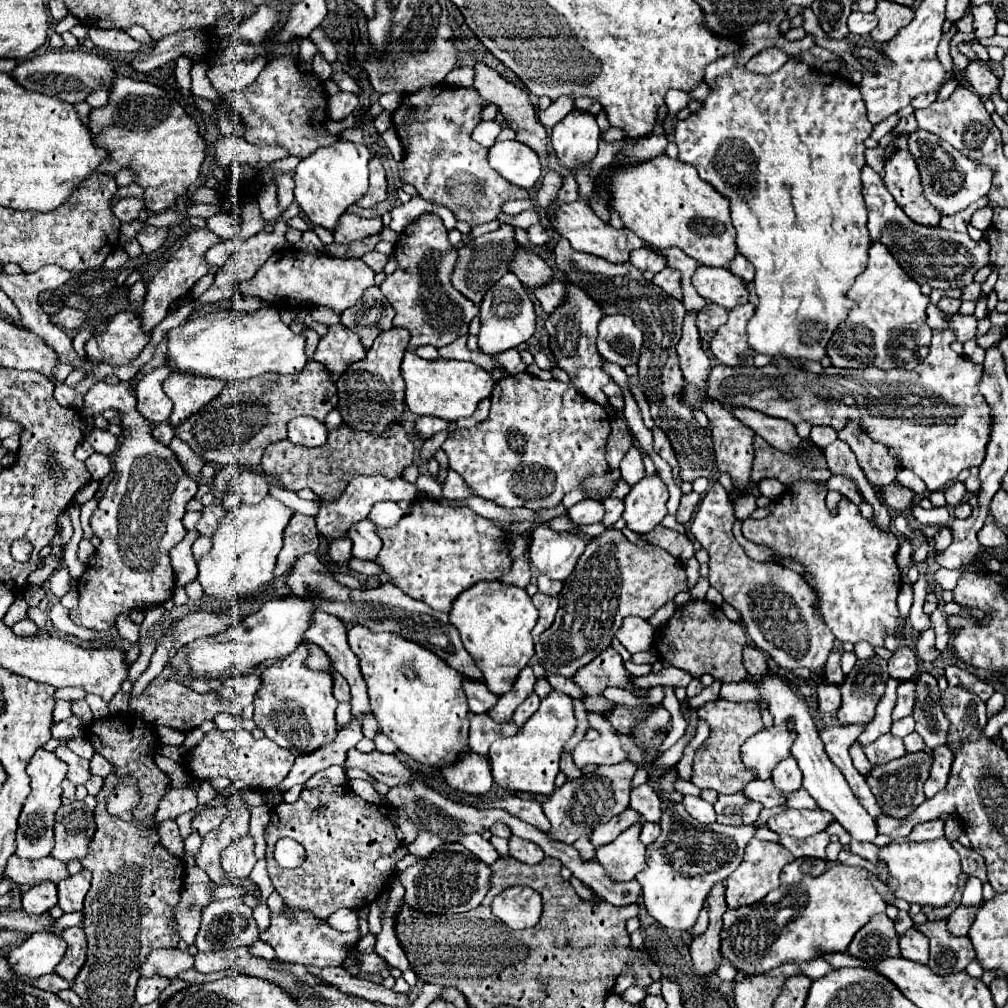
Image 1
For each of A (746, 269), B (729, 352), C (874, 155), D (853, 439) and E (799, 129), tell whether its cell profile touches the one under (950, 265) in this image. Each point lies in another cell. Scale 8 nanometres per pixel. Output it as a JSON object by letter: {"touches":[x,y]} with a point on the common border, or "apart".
{"A":"apart","B":"apart","C":{"touches":[873,169]},"D":"apart","E":{"touches":[864,202]}}

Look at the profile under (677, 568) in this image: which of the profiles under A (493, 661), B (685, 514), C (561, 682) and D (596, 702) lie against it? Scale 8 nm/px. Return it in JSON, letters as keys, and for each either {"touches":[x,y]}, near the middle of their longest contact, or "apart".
{"A":{"touches":[534,648]},"B":"apart","C":{"touches":[559,674]},"D":{"touches":[591,661]}}

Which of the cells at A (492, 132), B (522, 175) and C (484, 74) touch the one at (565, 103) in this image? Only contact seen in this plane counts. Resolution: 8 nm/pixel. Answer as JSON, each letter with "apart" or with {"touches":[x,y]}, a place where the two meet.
{"A":"apart","B":"apart","C":{"touches":[541,121]}}

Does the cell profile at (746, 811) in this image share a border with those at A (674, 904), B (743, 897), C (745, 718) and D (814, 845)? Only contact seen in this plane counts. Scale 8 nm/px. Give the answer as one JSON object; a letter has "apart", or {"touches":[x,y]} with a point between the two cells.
{"A":{"touches":[735,825]},"B":"apart","C":{"touches":[730,794]},"D":"apart"}

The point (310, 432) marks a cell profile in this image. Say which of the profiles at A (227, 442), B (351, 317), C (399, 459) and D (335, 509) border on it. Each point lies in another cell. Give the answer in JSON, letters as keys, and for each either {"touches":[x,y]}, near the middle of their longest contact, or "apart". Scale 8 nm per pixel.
{"A":{"touches":[298,416]},"B":"apart","C":{"touches":[307,446]},"D":"apart"}

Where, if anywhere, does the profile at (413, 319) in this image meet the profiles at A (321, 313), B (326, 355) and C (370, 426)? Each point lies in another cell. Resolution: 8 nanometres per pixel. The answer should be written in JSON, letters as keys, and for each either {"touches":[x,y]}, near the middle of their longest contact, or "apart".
{"A":"apart","B":"apart","C":{"touches":[408,333]}}

